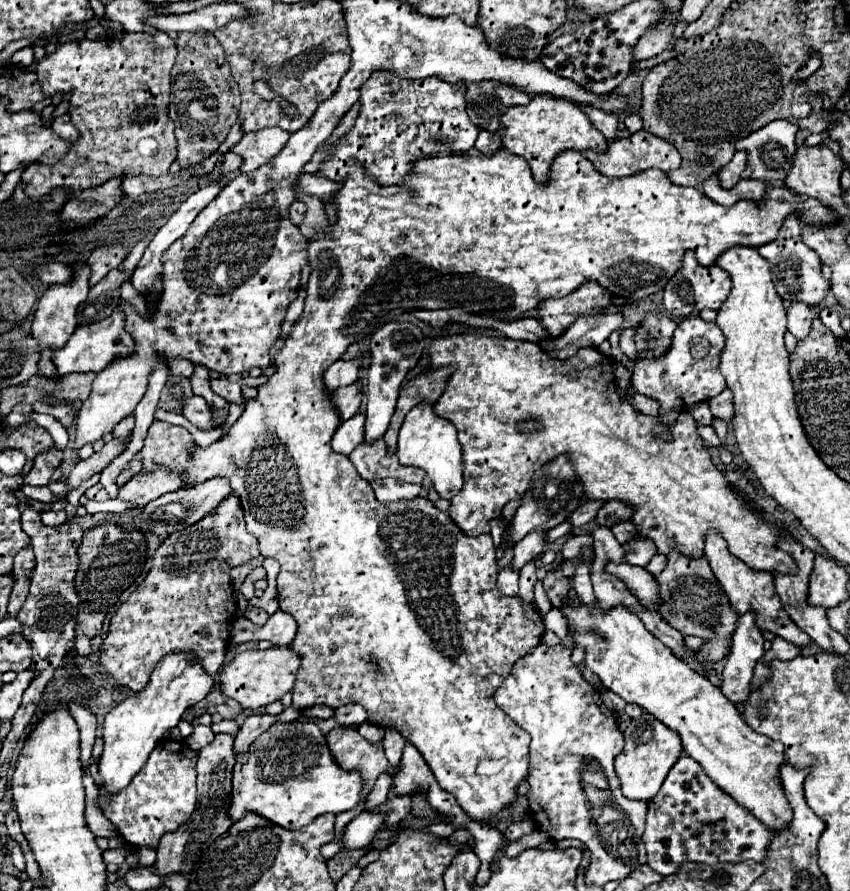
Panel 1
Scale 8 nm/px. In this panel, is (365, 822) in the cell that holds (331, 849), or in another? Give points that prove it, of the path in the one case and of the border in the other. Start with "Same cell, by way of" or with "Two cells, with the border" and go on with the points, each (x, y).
Two cells, with the border (344, 849), (342, 843), (340, 843), (344, 827), (366, 809)

